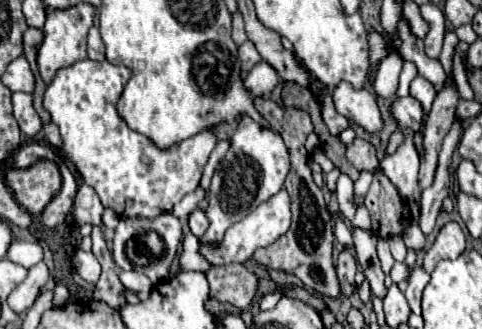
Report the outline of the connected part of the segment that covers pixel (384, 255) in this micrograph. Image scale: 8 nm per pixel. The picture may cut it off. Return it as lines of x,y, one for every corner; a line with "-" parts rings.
379,238
377,242
377,254
381,261
381,267
384,273
390,274
390,271
395,263
391,254
389,244
386,239

